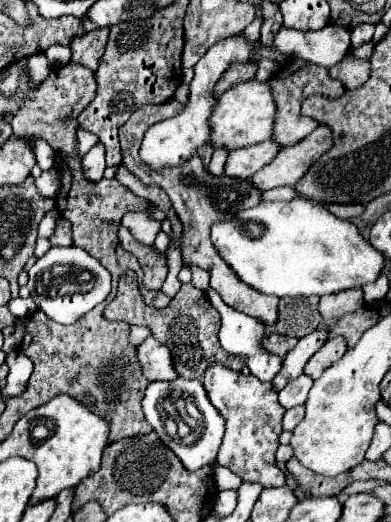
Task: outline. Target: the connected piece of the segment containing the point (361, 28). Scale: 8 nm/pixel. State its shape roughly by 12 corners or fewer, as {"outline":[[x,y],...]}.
{"outline":[[361,23],[351,31],[351,43],[371,41],[375,25]]}

